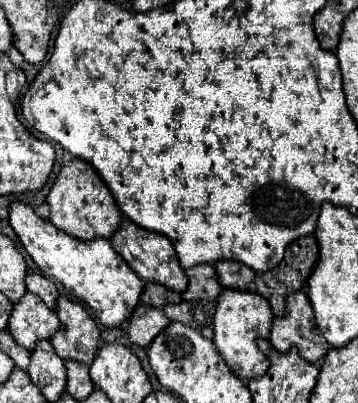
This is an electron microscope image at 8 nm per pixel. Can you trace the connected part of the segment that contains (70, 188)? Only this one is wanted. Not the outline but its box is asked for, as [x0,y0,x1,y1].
[48,160,122,240]

